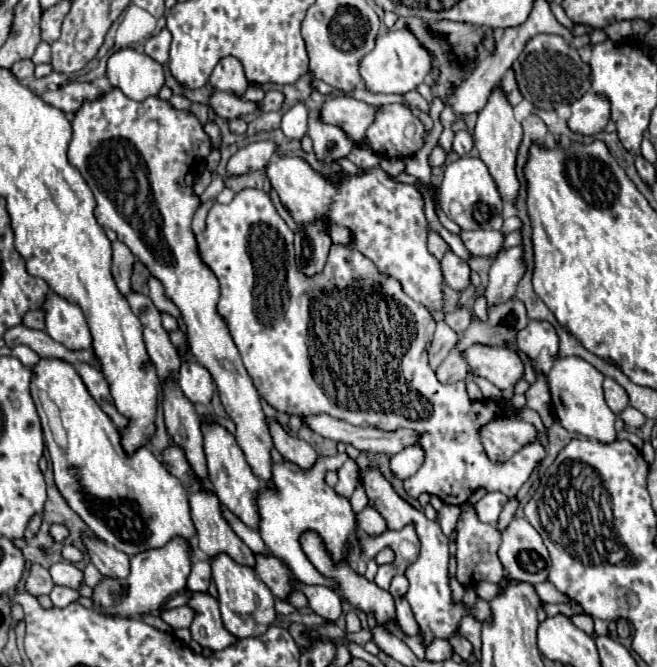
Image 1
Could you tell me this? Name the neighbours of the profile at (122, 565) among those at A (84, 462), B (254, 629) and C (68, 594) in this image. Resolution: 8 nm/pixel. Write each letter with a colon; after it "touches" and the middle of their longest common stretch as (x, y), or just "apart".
A: touches (113, 546)
B: apart
C: apart

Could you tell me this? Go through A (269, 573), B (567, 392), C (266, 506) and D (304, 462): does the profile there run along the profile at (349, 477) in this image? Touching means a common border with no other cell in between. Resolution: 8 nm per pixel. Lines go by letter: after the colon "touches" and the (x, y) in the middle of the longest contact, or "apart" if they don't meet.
A: apart
B: apart
C: touches (339, 494)
D: apart

